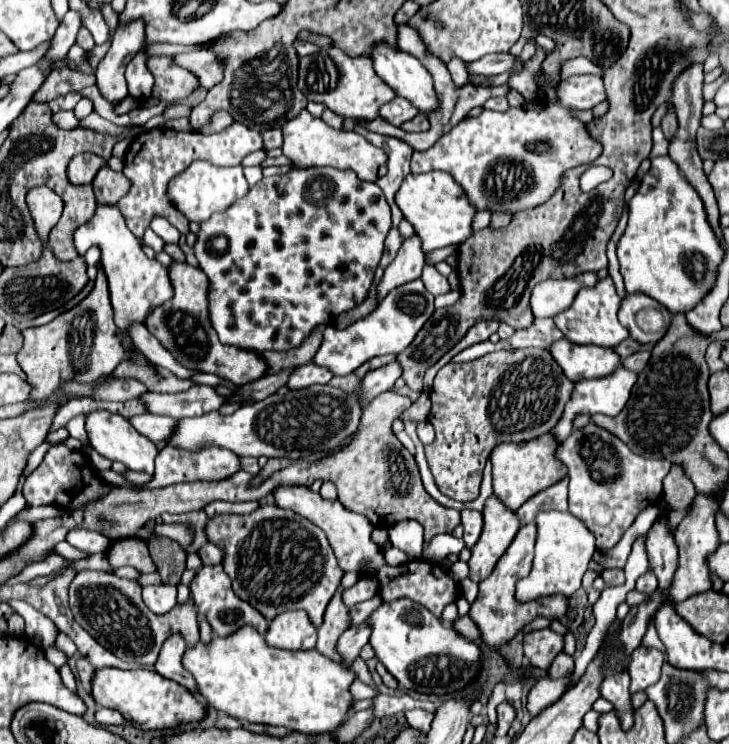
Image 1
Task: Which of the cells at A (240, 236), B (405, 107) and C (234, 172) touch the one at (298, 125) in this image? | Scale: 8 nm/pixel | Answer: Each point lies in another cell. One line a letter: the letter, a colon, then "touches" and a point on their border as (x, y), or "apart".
A: touches (338, 169)
B: apart
C: apart

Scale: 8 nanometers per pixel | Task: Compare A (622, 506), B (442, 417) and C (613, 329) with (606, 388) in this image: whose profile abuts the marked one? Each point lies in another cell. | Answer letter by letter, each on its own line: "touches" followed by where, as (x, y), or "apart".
A: touches (565, 437)
B: touches (564, 408)
C: apart

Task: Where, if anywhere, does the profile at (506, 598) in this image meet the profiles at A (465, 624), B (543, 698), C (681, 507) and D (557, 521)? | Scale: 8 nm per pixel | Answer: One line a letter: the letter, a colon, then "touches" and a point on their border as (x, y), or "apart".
A: touches (476, 625)
B: apart
C: apart
D: touches (528, 574)

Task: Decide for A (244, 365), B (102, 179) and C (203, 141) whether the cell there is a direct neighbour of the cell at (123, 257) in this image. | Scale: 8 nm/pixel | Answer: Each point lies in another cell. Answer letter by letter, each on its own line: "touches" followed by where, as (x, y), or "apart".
A: touches (167, 299)
B: touches (107, 204)
C: touches (127, 225)

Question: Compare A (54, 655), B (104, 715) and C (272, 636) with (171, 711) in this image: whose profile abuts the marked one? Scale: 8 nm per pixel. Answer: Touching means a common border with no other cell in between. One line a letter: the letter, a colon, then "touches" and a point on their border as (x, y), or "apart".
A: apart
B: touches (114, 709)
C: apart

